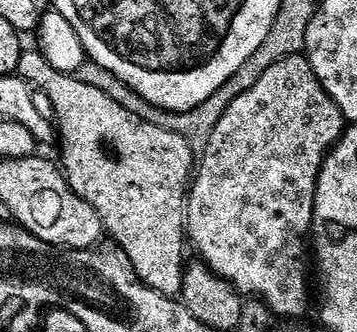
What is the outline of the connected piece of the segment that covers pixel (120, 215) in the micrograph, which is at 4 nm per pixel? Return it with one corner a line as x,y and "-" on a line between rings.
23,52
18,73
26,81
46,89
47,99
58,112
56,121
60,126
60,144
64,155
62,165
70,188
74,192
84,193
86,200
94,205
101,215
105,232
113,236
116,245
129,252
134,269
144,284
166,297
181,296
188,268
186,241
188,245
189,194
192,189
190,176
196,173
194,145
180,134
148,123
141,112
133,113
125,109
104,90
86,81
77,81
77,76
57,73
37,52
34,53

